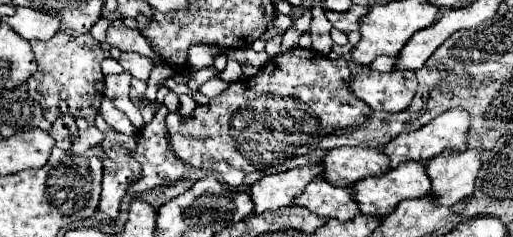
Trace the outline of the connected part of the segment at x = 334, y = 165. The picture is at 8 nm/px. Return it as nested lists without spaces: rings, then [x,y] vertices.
[[[337,147],[325,153],[321,165],[321,177],[339,187],[369,175],[387,173],[387,157],[379,147]]]

